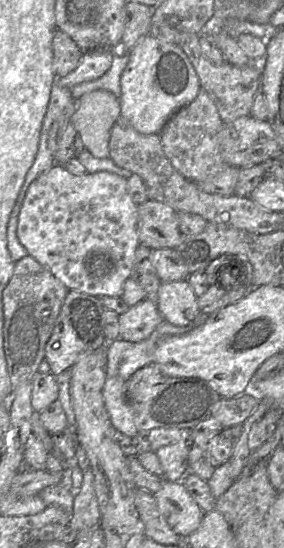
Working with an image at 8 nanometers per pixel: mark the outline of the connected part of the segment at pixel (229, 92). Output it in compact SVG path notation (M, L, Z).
M176 31L176 38L178 38L179 47L191 62L201 88L214 102L223 124L230 123L239 117L249 116L253 98L258 91L261 91L262 72L254 66L254 61L244 67L237 67L226 61L217 65L203 55L199 44L199 34Z

